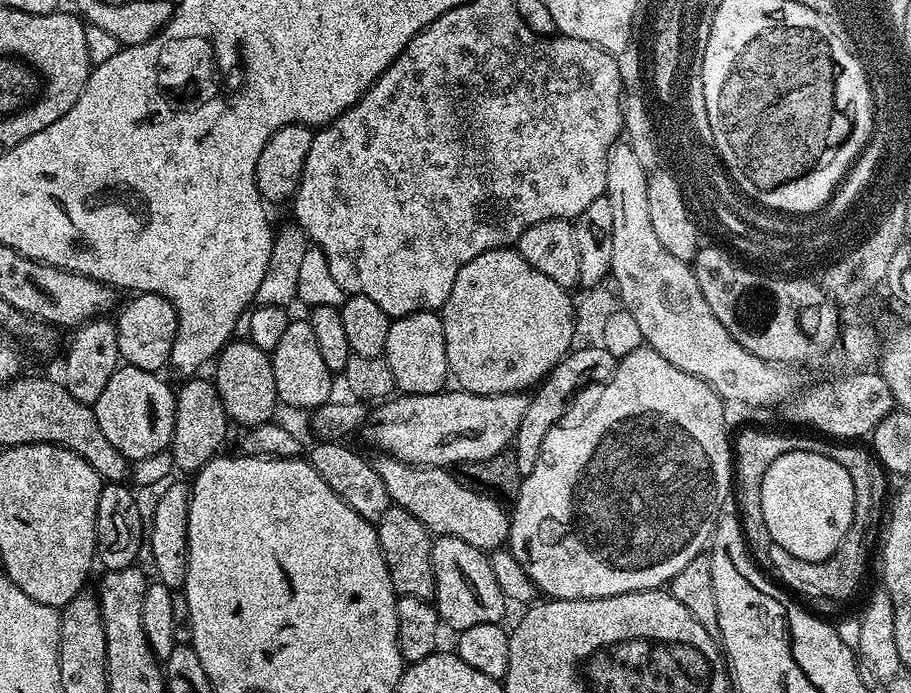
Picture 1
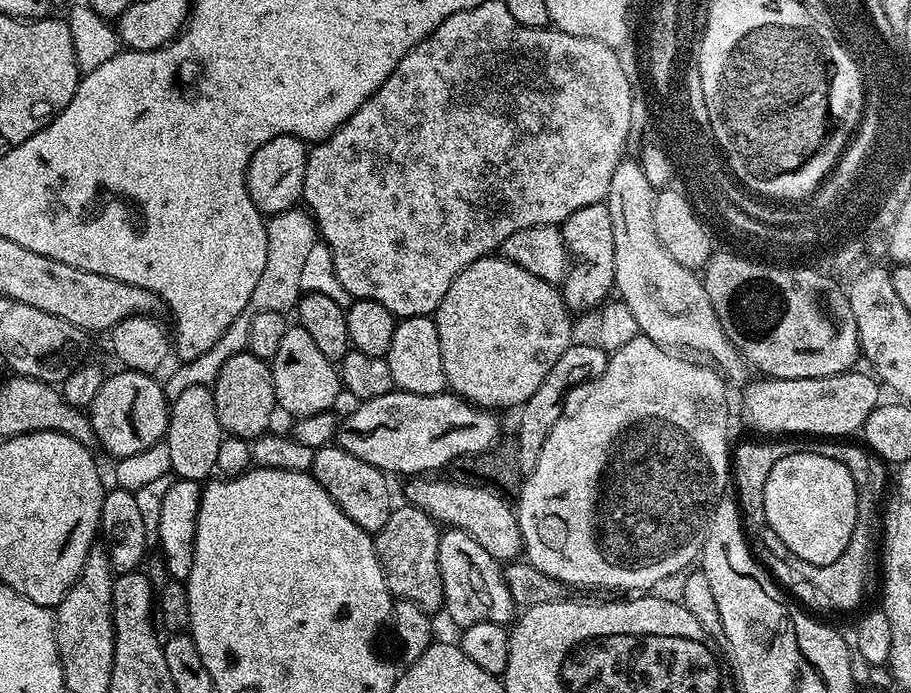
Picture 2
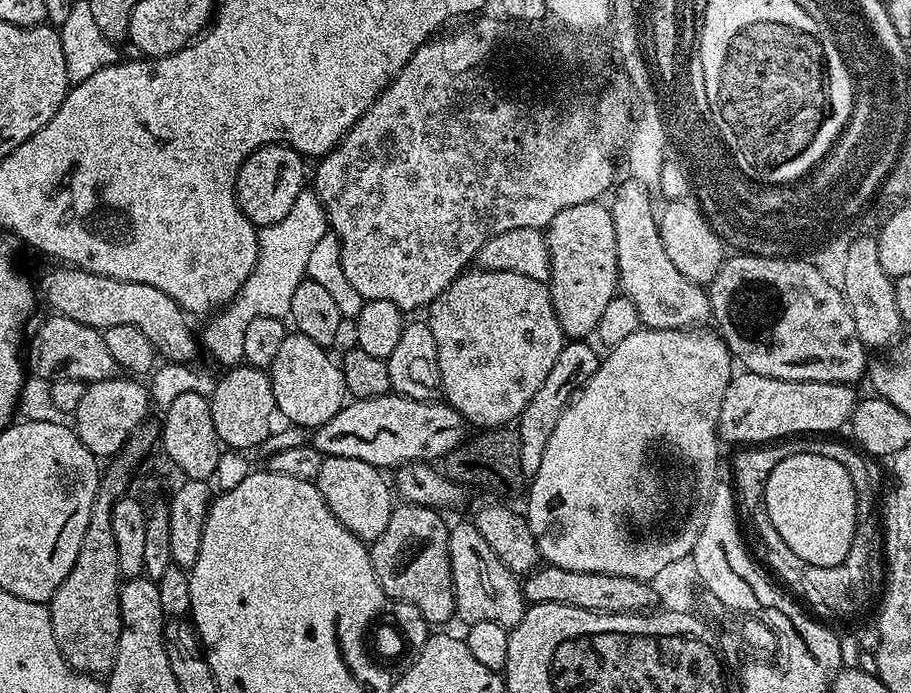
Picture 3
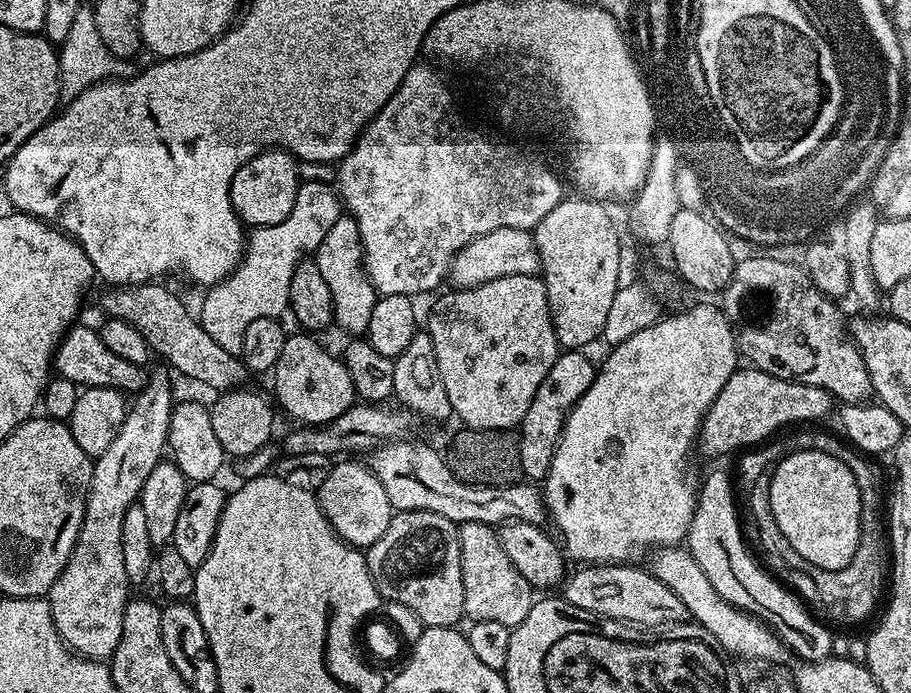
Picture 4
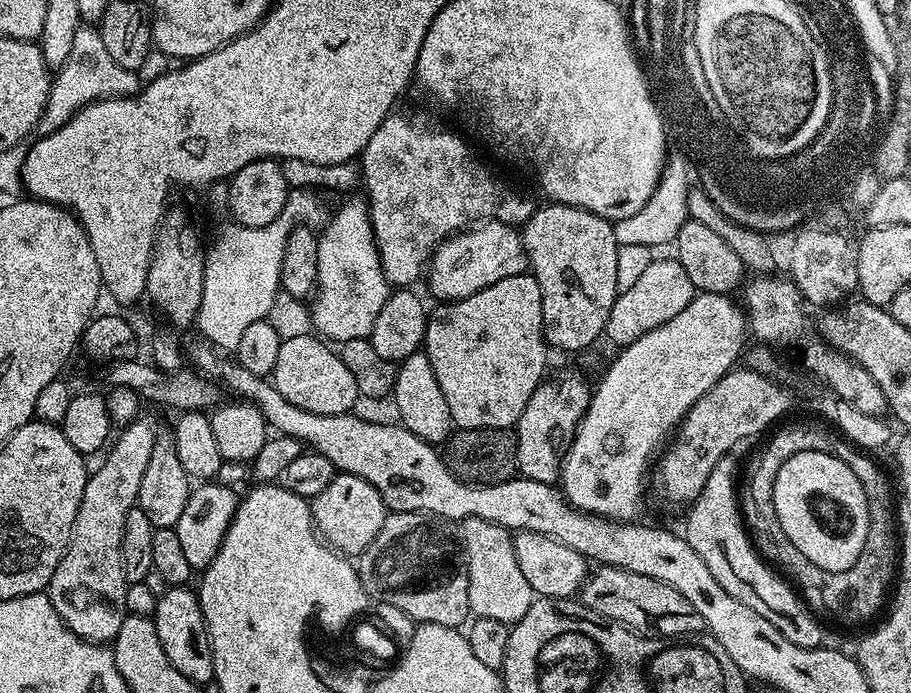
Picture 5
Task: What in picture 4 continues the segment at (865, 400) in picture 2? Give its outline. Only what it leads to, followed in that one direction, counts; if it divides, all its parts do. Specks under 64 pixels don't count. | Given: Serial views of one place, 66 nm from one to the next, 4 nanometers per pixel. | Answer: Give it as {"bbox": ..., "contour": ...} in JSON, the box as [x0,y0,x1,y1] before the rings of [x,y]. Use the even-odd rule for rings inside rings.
{"bbox":[699,366,834,456],"contour":[[[751,366],[737,367],[700,423],[699,451],[704,451],[708,456],[720,456],[735,448],[744,450],[759,445],[767,441],[764,440],[767,436],[774,435],[783,424],[804,426],[807,420],[822,419],[831,410],[832,404],[834,398],[818,386],[774,378],[774,374],[766,374]]]}

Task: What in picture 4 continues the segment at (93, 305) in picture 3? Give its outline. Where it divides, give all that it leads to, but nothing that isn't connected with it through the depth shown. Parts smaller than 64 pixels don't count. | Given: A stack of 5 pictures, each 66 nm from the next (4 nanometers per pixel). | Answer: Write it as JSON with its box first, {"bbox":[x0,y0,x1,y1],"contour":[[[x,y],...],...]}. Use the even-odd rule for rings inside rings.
{"bbox":[100,282,246,394],"contour":[[[145,282],[143,284],[129,284],[127,286],[112,286],[107,289],[108,293],[101,298],[100,304],[104,307],[104,316],[113,320],[121,320],[130,326],[134,326],[134,330],[138,330],[138,334],[142,334],[142,338],[146,338],[149,349],[153,353],[156,352],[161,356],[159,358],[165,365],[172,370],[181,372],[184,376],[189,376],[192,380],[197,380],[200,384],[205,384],[208,388],[213,388],[213,393],[223,394],[231,392],[233,388],[245,387],[246,369],[243,360],[239,355],[227,353],[222,346],[218,346],[214,339],[210,338],[206,330],[200,324],[199,319],[195,315],[188,313],[188,308],[171,292],[168,288],[163,288],[160,282]]]}

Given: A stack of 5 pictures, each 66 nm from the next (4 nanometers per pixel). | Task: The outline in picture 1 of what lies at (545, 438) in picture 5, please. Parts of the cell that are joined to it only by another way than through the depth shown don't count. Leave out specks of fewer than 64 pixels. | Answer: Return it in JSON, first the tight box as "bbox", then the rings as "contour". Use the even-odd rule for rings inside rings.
{"bbox":[514,349,618,477],"contour":[[[606,349],[569,350],[557,364],[548,371],[548,375],[535,385],[534,391],[528,396],[526,414],[522,414],[522,426],[518,426],[514,451],[518,458],[518,470],[521,477],[534,470],[534,462],[538,462],[538,450],[542,450],[542,438],[550,434],[550,430],[565,419],[564,411],[568,408],[568,399],[579,388],[587,386],[591,380],[606,382],[616,372],[618,358]]]}

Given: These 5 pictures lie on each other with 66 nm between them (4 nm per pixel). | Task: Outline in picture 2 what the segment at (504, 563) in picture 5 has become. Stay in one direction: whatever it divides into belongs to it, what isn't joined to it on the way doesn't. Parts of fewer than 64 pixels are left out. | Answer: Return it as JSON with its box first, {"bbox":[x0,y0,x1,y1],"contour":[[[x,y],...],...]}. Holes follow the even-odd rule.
{"bbox":[438,527,517,630],"contour":[[[445,527],[438,542],[438,570],[442,574],[443,611],[463,630],[478,622],[511,625],[517,606],[510,598],[504,581],[501,561],[496,560],[470,534],[457,528]]]}

